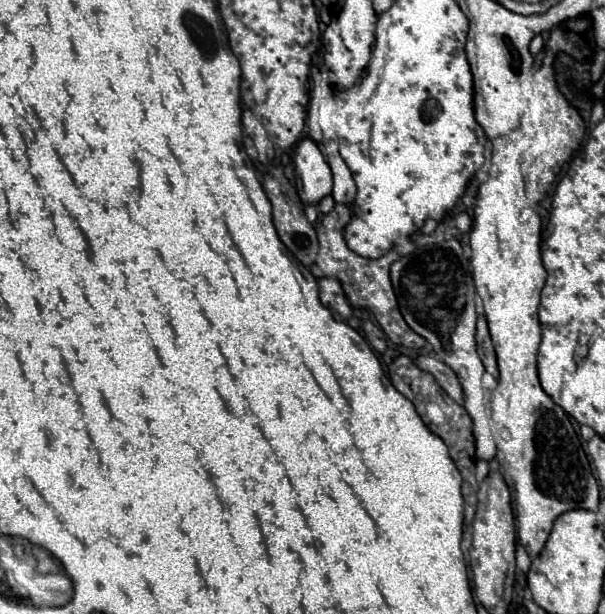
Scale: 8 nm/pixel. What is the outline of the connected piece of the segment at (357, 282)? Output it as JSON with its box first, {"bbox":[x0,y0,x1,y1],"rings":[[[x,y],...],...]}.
{"bbox":[317,203,425,350],"rings":[[[337,203],[333,207],[333,211],[325,213],[325,217],[321,221],[321,235],[319,235],[321,251],[317,255],[317,265],[321,267],[321,271],[325,275],[333,275],[343,283],[343,289],[345,289],[345,293],[353,305],[369,307],[375,313],[381,329],[387,333],[387,337],[395,345],[414,350],[421,349],[425,345],[425,339],[407,327],[407,323],[403,321],[403,317],[397,309],[397,299],[395,299],[391,279],[389,279],[389,259],[387,257],[365,259],[365,257],[353,253],[343,239],[343,227],[349,223],[349,219],[351,219],[351,211],[343,203]]]}

